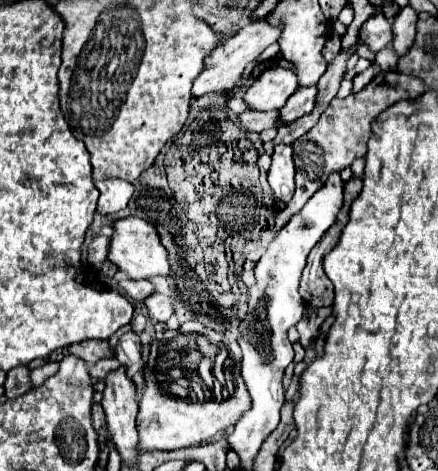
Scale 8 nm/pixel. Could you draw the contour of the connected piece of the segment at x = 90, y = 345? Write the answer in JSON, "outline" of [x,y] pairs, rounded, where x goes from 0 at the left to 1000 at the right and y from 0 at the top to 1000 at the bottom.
{"outline":[[[226,722],[176,726],[176,730],[158,735],[153,743],[158,743],[158,752],[167,752],[167,756],[176,756],[176,760],[194,764],[194,769],[208,769],[208,773],[217,773],[217,769],[221,769],[221,764],[231,764],[231,760],[258,756],[258,743],[249,739],[244,722],[235,722],[235,726],[226,726]]]}

